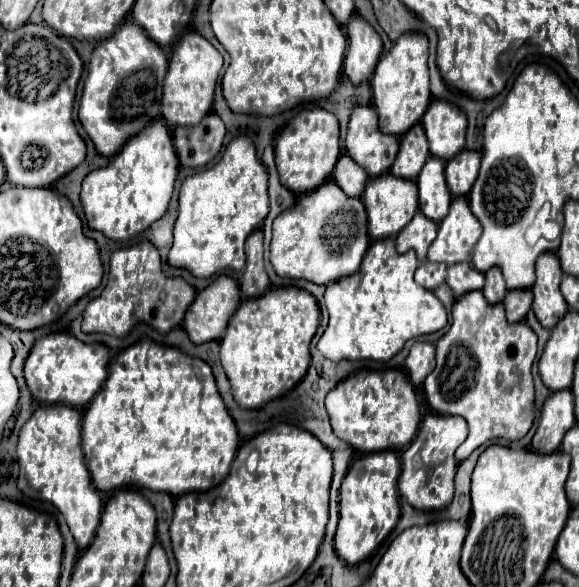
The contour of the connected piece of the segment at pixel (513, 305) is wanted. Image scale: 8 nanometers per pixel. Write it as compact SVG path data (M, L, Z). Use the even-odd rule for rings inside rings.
M509 290L503 304L507 310L507 322L523 322L527 312L531 310L531 290Z

